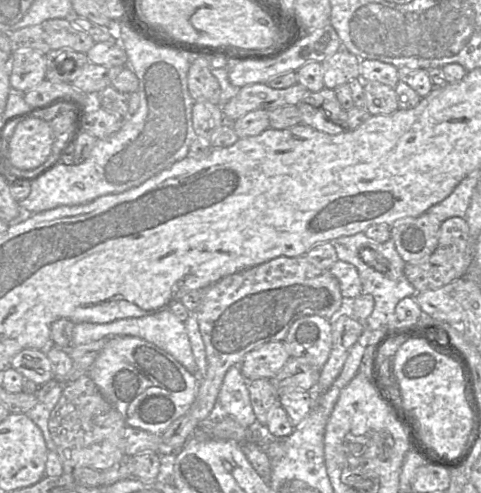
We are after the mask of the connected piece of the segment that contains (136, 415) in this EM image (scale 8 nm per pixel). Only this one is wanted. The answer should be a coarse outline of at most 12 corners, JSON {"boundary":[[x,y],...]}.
{"boundary":[[114,336],[88,375],[127,426],[161,435],[199,379]]}

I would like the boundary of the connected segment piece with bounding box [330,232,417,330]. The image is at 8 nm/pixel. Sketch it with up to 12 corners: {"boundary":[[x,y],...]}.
{"boundary":[[364,232],[330,243],[374,298],[365,328],[400,321],[397,304],[417,291],[390,239]]}

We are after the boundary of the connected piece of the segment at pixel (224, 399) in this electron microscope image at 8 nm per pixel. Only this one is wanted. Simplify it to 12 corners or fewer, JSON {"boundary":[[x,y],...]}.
{"boundary":[[239,366],[223,380],[208,419],[231,417],[244,427],[257,418]]}

